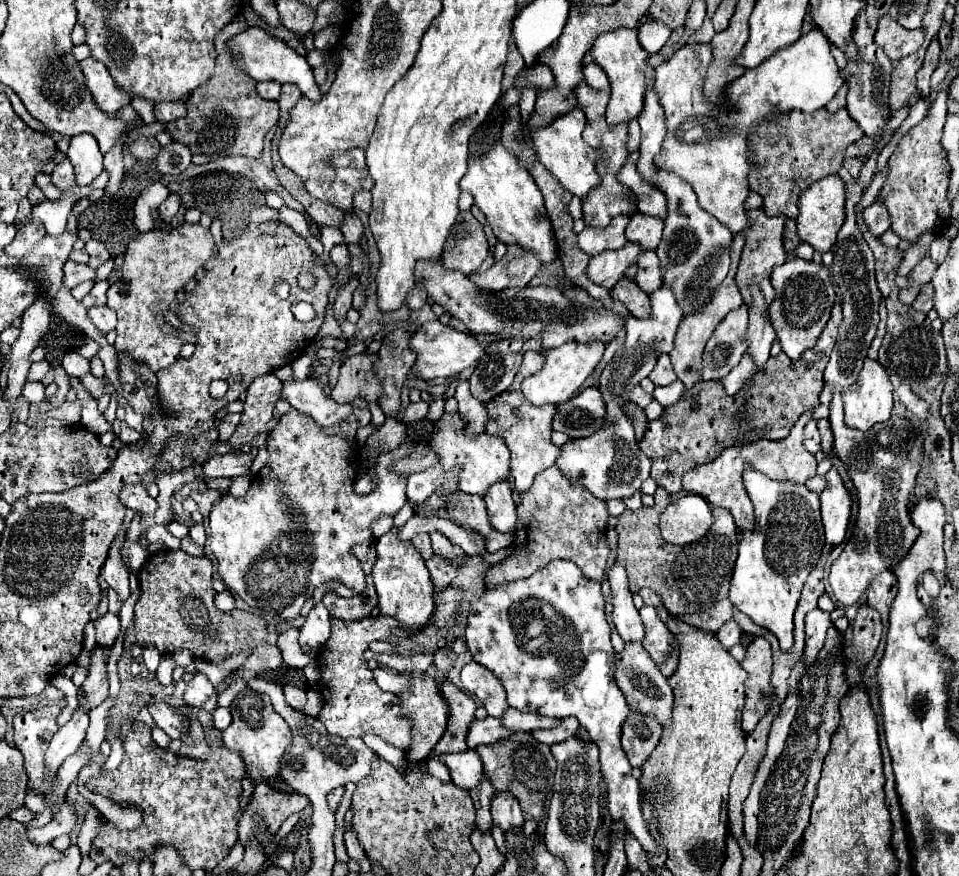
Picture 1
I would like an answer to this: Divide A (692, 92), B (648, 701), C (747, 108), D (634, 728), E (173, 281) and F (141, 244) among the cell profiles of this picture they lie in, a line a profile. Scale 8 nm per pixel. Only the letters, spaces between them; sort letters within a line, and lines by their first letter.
A C
B
D
E F

